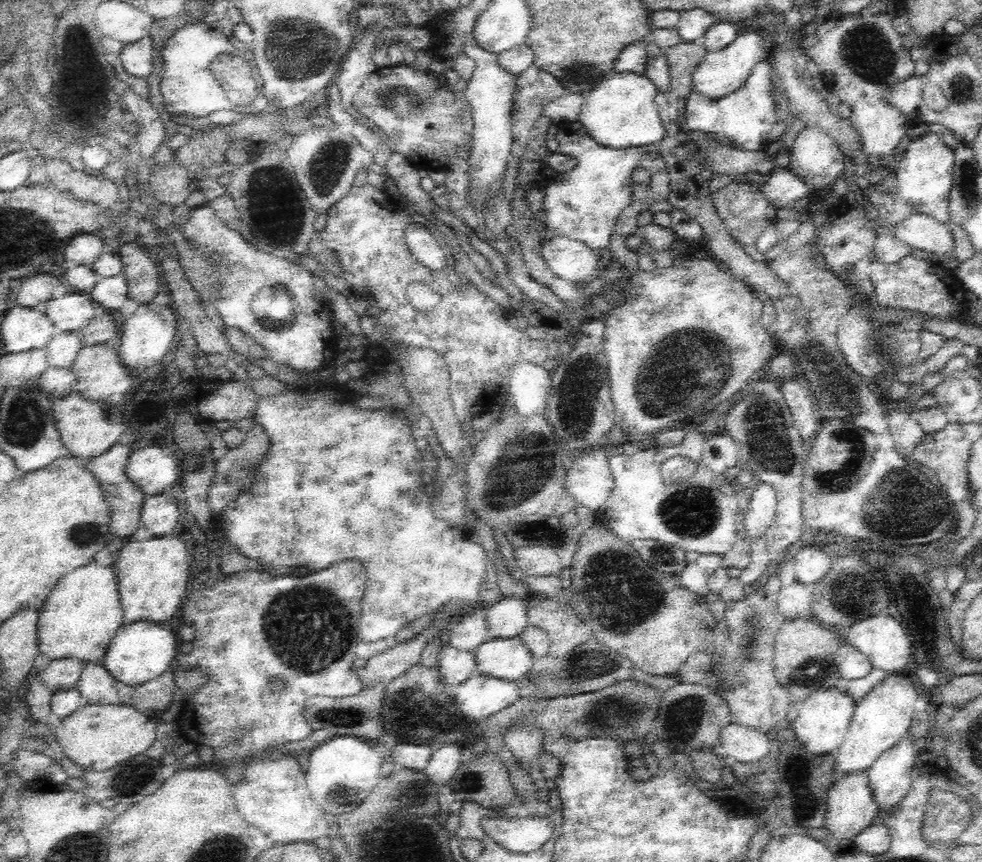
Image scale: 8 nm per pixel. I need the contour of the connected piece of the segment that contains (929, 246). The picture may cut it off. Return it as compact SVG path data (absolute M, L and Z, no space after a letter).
M910 214L906 220L902 220L894 236L912 249L925 250L937 254L940 258L945 255L954 255L954 234L950 230L948 222L937 221L927 214Z

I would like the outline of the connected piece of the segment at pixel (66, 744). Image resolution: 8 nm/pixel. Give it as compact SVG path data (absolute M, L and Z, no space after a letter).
M82 703L78 710L56 726L54 735L72 762L87 771L104 772L146 752L156 740L160 725L160 720L144 717L131 706Z

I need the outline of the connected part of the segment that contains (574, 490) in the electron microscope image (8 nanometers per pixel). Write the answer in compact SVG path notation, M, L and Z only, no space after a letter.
M594 446L594 450L584 450L568 468L564 488L578 504L598 510L608 500L613 487L609 456L608 450L600 452Z

